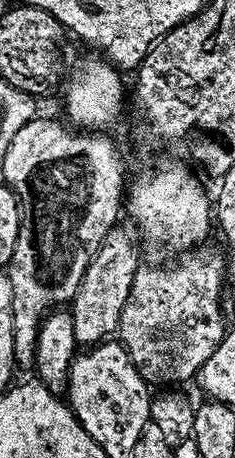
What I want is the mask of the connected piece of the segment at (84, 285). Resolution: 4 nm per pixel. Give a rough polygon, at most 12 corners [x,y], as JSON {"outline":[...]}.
{"outline":[[107,232],[69,304],[76,344],[118,332],[141,265],[136,232]]}

